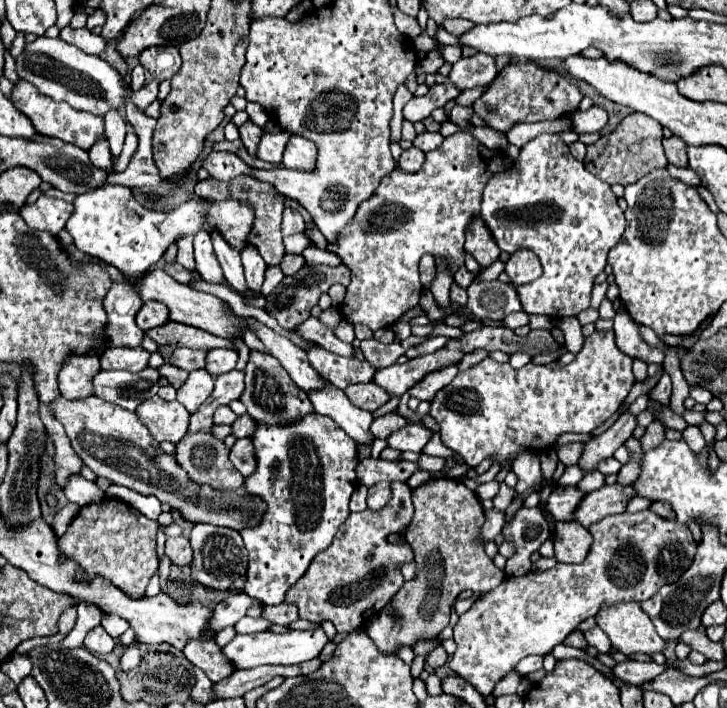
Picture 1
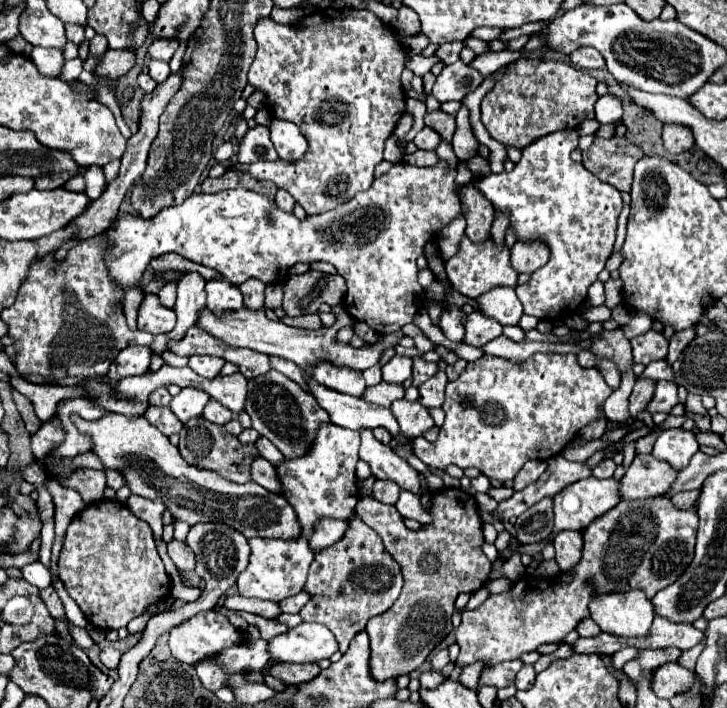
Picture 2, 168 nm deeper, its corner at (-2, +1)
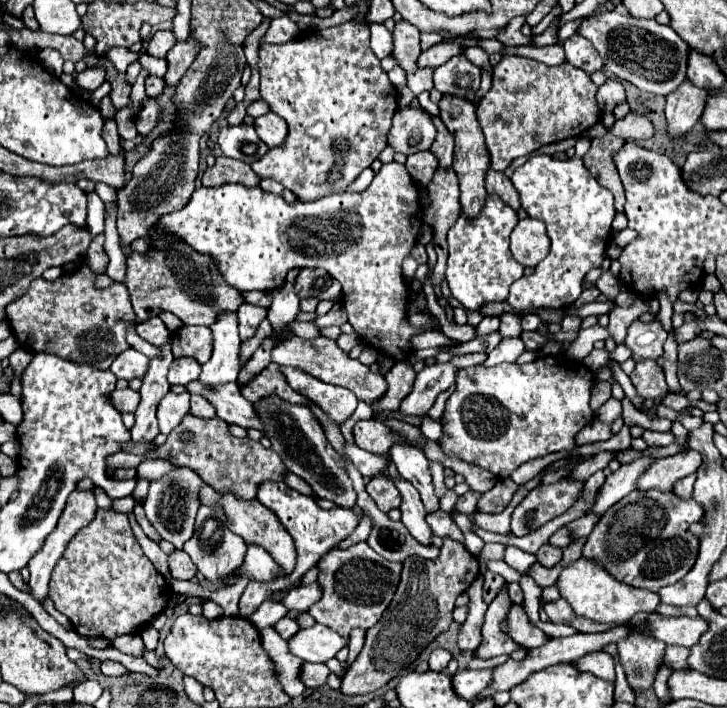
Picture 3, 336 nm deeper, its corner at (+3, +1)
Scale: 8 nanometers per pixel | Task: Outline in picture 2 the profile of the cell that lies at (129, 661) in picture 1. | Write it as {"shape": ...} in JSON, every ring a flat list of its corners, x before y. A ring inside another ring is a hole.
{"shape":[[131,494,129,500,127,500,127,508,129,508,135,516,139,516,141,520,145,520,145,522,151,526,153,534,155,534,157,538,161,538,161,534,163,534,161,516,163,516,163,512,165,512,165,504,163,504,161,500,149,500,149,498]]}

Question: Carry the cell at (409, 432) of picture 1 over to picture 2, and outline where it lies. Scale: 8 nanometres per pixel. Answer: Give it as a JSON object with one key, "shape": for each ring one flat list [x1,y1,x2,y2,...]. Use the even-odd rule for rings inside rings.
{"shape":[[395,400,391,404,391,412,399,422,399,428,407,438,417,438,425,430,433,428,433,418,429,414,429,408,423,408,421,402,409,402,409,400]]}

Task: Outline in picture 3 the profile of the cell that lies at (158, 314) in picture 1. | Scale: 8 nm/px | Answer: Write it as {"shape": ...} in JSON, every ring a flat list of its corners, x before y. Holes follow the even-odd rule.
{"shape":[[148,318,146,322,140,322,136,326,136,332,154,346,162,346,170,336,168,328,164,326,164,322,160,318]]}

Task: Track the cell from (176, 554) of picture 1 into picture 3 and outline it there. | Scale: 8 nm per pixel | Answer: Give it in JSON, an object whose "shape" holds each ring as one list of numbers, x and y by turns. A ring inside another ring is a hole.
{"shape":[[174,550,168,556,168,566,172,576,178,580,192,580,196,576,196,566,184,550]]}

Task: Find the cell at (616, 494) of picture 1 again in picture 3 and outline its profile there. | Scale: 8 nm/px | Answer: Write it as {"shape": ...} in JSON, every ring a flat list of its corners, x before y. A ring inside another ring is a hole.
{"shape":[[688,450,668,458,656,458,642,478,638,478,638,490,664,490,670,492,674,482,694,474,702,464,702,456,696,450]]}

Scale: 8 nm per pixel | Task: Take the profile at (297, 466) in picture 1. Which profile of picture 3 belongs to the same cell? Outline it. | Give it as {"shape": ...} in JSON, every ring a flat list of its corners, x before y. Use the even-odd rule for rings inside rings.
{"shape":[[248,546,244,564,240,566,240,576,246,576,250,582,274,582,278,578,282,578,282,568,278,566,278,562,274,562,274,558,262,550,262,546]]}

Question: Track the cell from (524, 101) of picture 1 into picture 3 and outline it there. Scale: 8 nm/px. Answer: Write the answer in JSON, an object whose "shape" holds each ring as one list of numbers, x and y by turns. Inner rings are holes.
{"shape":[[502,56,498,66,494,66,490,92,476,104,476,116,486,138,492,168,504,172,518,156,526,156,558,140,578,138,600,120,594,100,596,90,590,76,576,66,546,66,522,56]]}

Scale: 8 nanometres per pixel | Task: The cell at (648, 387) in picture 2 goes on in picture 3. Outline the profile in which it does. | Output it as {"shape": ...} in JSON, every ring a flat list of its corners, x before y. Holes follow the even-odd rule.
{"shape":[[654,360,636,362,636,368,630,374,630,380,638,396,642,396,644,400,660,400,670,392,664,380,664,372]]}

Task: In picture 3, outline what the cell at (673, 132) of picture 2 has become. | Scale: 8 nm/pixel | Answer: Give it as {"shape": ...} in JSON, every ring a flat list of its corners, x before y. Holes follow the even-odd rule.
{"shape":[[690,80,682,82,672,94,666,96,666,120,668,120,668,136,670,140,678,140,686,136,702,116,704,102,708,92,696,88]]}

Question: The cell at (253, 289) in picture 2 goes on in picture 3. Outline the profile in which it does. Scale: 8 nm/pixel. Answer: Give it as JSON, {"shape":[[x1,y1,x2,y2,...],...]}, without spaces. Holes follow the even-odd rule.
{"shape":[[244,302,240,308,238,308,238,324,240,324,240,338,246,340,250,336,254,336,258,324,266,318,266,308,260,308,260,306,252,306,248,302]]}

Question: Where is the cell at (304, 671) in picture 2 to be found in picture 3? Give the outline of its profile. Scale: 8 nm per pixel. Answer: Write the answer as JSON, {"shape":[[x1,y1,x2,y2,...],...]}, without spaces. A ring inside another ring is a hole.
{"shape":[[304,662,300,668,300,680,304,682,306,688,318,688,322,684,326,684,330,670,326,668,326,664,308,664]]}

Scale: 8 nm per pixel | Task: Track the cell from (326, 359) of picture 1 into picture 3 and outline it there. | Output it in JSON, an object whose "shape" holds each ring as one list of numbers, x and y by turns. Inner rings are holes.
{"shape":[[282,368,282,372,284,372,288,384,296,392,300,392,302,396,316,402,322,410,326,410,326,414,334,422,342,424,356,410,358,400,344,386,324,384,322,380,318,380,314,376,308,376,306,372,300,372,300,370,294,370,294,368]]}

